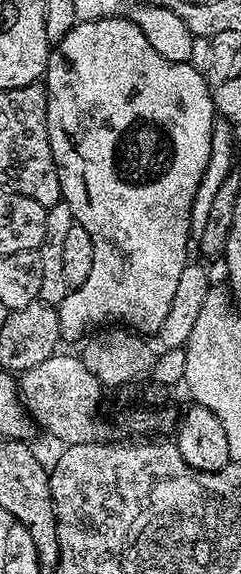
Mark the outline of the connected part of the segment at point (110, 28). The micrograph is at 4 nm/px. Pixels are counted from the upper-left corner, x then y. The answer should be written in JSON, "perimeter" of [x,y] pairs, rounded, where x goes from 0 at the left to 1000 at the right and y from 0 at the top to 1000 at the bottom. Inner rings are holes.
{"perimeter":[[[527,30],[320,38],[311,49],[274,56],[257,71],[212,82],[191,124],[191,155],[199,242],[241,293],[241,314],[257,321],[257,350],[290,362],[311,392],[373,404],[373,418],[390,425],[390,460],[373,467],[373,481],[357,481],[357,495],[286,503],[274,523],[257,523],[257,530],[241,535],[249,587],[270,598],[299,596],[311,589],[344,591],[452,564],[477,564],[498,571],[544,571],[568,578],[660,577],[672,557],[689,557],[689,544],[705,544],[705,523],[722,523],[739,481],[755,481],[755,467],[788,449],[780,415],[788,416],[797,408],[797,357],[838,307],[855,300],[855,286],[871,279],[888,211],[884,159],[793,106],[710,108],[656,98],[656,91],[622,84],[622,70],[606,70],[589,54],[552,38],[531,37]]]}

